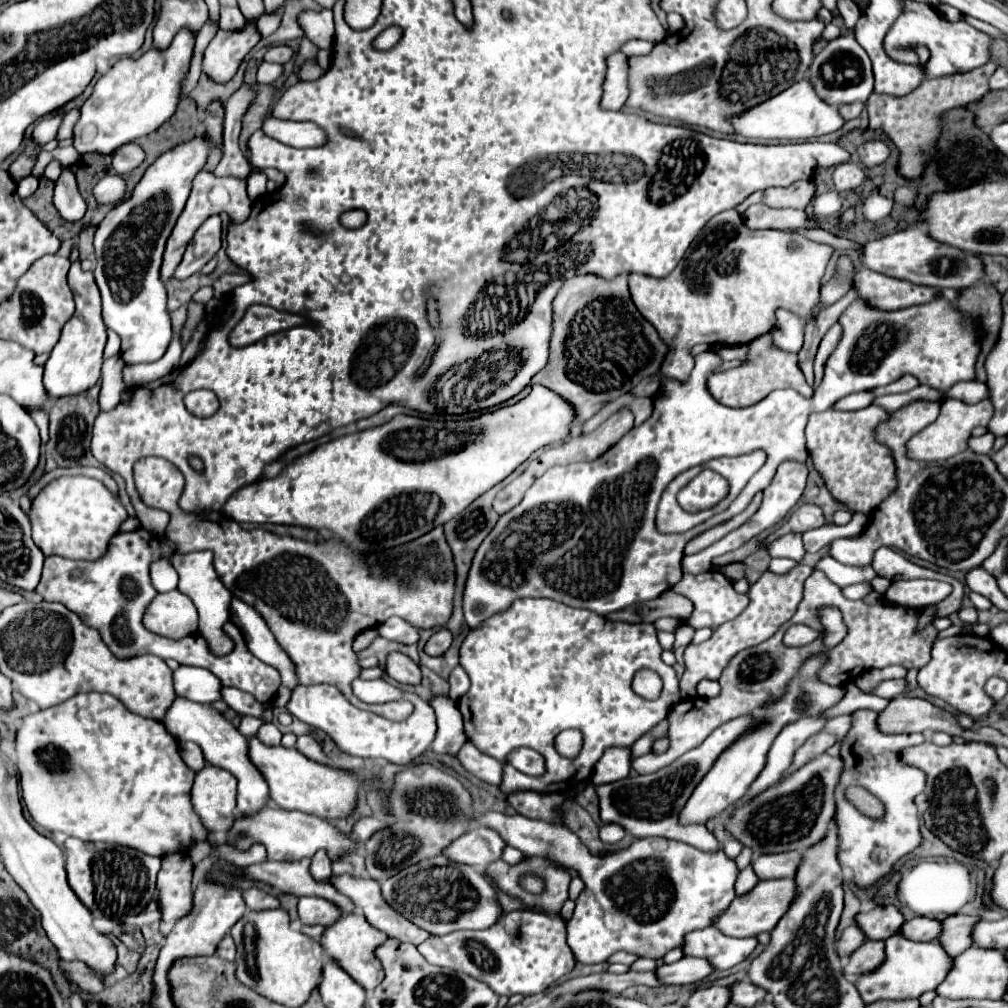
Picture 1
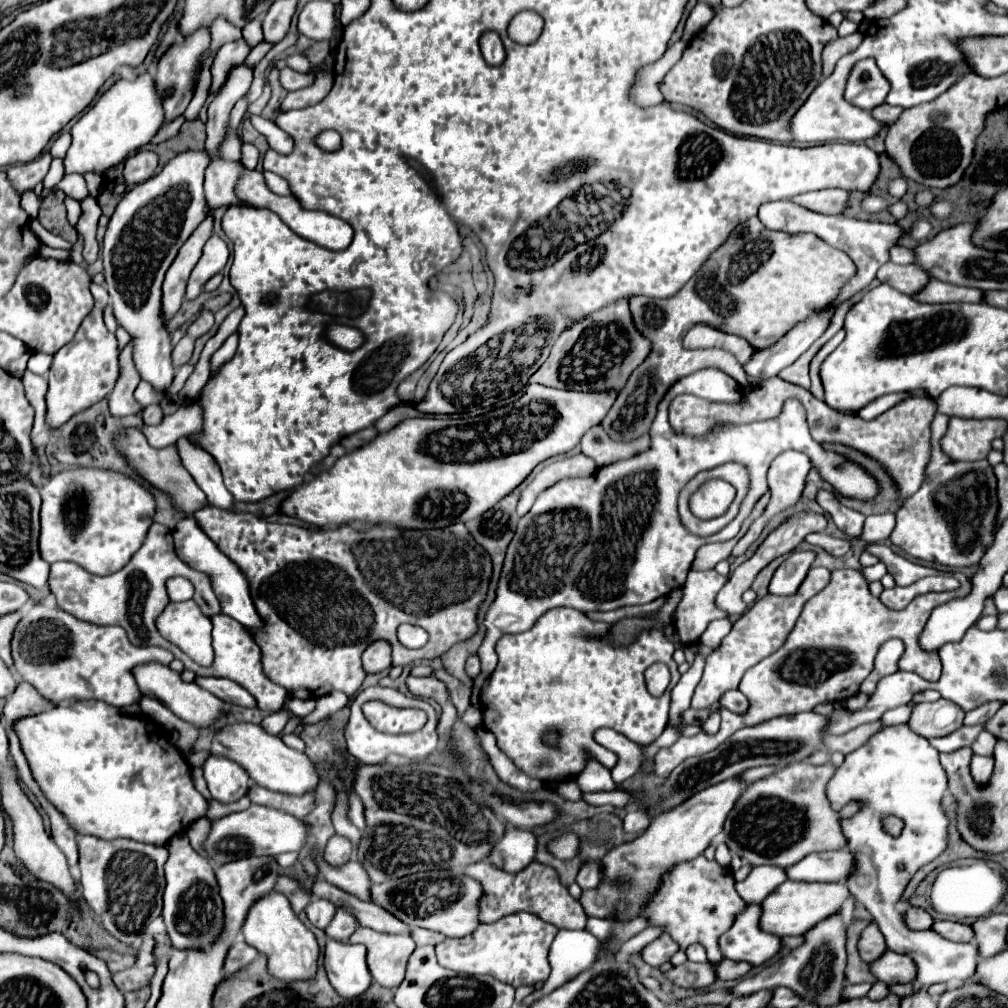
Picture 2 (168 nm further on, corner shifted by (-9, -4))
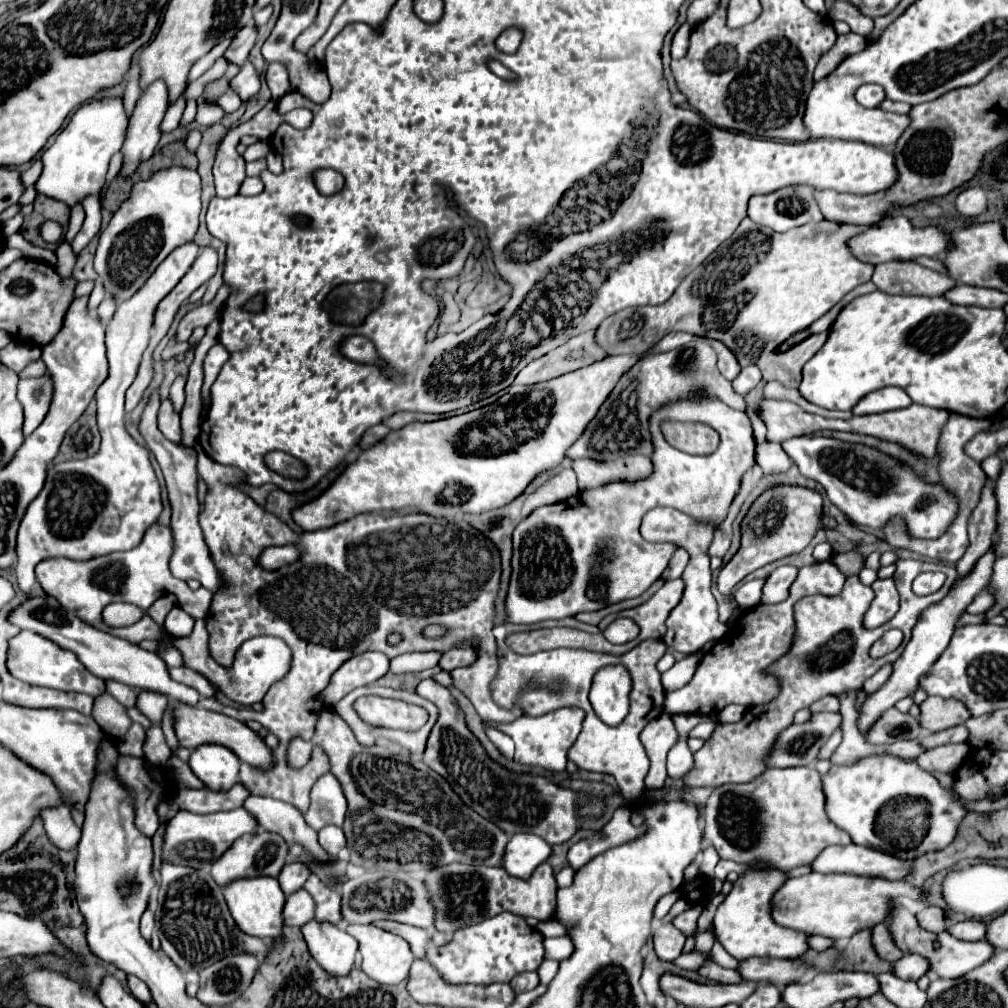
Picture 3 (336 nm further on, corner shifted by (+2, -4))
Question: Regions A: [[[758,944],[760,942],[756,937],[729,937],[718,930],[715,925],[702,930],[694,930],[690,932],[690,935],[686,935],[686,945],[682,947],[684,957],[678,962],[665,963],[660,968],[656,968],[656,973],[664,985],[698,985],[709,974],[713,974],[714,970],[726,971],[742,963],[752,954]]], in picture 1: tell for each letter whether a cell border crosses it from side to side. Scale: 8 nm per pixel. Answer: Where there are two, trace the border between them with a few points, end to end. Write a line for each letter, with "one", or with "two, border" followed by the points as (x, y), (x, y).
A: two, border (684, 956), (705, 957), (715, 969)

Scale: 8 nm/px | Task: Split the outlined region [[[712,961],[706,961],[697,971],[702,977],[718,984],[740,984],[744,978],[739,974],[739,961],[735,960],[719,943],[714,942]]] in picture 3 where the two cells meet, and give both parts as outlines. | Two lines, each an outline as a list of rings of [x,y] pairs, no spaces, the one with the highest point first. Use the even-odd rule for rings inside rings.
[[[719,941],[714,942],[713,949],[711,951],[712,961],[722,968],[728,968],[730,970],[739,969],[739,961],[735,960],[719,943]]]
[[[706,961],[698,970],[698,974],[711,980],[712,983],[718,984],[740,984],[744,978],[739,974],[738,970],[730,970],[718,966],[714,961]]]

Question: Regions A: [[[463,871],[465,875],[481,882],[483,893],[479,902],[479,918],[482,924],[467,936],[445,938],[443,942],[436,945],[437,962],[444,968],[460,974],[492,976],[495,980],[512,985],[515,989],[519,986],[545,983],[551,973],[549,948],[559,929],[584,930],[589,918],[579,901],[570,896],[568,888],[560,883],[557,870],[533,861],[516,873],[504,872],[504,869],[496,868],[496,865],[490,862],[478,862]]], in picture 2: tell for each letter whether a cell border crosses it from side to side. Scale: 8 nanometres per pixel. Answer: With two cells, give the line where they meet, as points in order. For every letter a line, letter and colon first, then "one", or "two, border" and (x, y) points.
A: two, border (482, 923), (493, 922), (503, 915), (510, 913), (528, 911), (559, 928)

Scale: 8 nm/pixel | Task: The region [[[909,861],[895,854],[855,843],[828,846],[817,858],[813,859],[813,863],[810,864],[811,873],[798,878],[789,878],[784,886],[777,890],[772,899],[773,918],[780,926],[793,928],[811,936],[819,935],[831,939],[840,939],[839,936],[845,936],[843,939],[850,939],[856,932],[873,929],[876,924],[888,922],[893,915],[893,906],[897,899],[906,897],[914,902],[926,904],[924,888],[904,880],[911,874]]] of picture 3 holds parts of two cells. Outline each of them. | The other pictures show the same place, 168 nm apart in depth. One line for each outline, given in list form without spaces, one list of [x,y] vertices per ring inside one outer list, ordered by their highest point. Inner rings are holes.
[[[851,843],[824,848],[810,864],[812,871],[822,874],[843,873],[858,876],[876,876],[897,881],[911,874],[907,859],[895,854],[874,850],[868,846]]]
[[[812,871],[805,876],[789,878],[772,899],[772,915],[776,924],[793,928],[809,935],[850,939],[863,929],[886,923],[893,915],[897,899],[906,897],[926,904],[923,887],[904,879],[891,881],[876,876],[858,876],[843,873],[822,874]]]

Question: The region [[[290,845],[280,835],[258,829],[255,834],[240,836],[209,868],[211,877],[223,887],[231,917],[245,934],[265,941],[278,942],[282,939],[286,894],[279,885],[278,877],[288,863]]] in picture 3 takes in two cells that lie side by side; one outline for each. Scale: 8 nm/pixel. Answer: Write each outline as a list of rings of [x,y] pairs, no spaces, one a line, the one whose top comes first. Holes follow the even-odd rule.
[[[258,829],[255,834],[240,836],[240,839],[228,851],[225,851],[224,855],[220,856],[220,859],[213,863],[209,868],[209,872],[221,887],[225,887],[229,882],[244,877],[279,877],[282,868],[288,863],[287,852],[289,852],[290,845],[280,835]]]
[[[252,876],[236,879],[223,887],[223,895],[231,917],[245,934],[265,941],[278,942],[282,939],[284,927],[282,918],[286,894],[279,885],[278,877]]]

